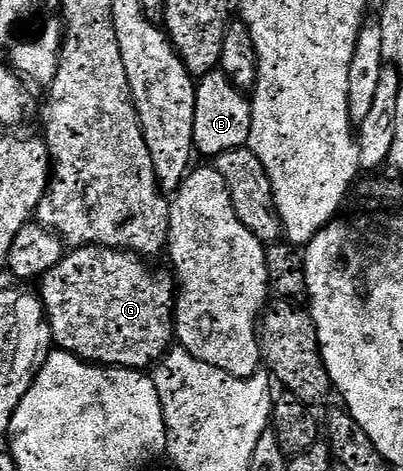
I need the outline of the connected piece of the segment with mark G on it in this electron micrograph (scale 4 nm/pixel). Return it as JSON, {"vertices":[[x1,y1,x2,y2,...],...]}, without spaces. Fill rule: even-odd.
{"vertices":[[99,246,72,248,65,255,64,259,58,262,58,266,50,269,38,284,38,287,40,287,38,295,44,301,44,311,48,314,48,325,52,331,53,345,59,351,69,352,72,356,78,356,82,360,87,360,101,366,148,370,157,362,163,360,166,353,174,344,174,284,167,271,165,271,166,273,151,272,143,263,147,264,137,253,126,252,118,248,101,248]]}

